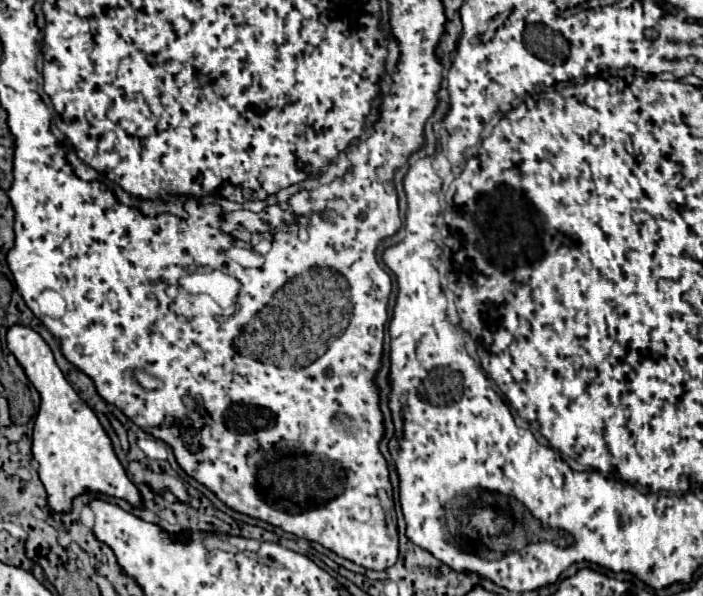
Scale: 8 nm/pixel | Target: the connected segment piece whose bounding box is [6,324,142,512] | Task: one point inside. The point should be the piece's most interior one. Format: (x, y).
(73, 452)

